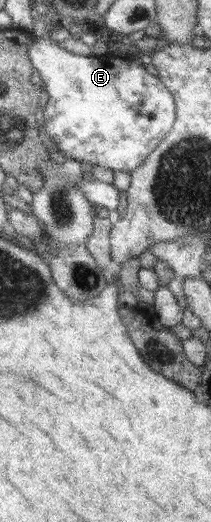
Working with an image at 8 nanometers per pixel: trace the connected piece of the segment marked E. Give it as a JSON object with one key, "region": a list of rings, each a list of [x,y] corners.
{"region":[[[37,37],[31,40],[32,63],[42,76],[50,97],[43,109],[46,132],[68,159],[89,163],[92,167],[105,167],[114,172],[136,171],[175,124],[176,105],[173,95],[158,77],[147,73],[139,60],[129,62],[111,53],[80,55],[61,46],[49,38]]]}

